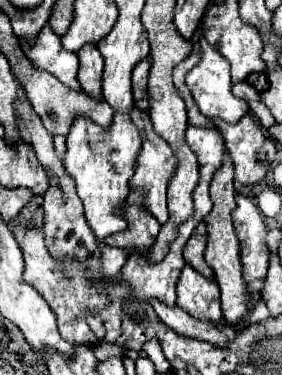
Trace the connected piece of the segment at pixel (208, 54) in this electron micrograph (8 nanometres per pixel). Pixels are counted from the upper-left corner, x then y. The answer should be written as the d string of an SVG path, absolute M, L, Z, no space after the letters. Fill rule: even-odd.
M199 38L199 52L201 58L199 62L187 72L185 76L185 84L191 90L199 110L203 116L215 120L221 118L225 122L237 122L237 118L241 118L241 114L247 114L249 106L245 100L235 98L231 92L231 78L229 78L229 62L225 62L225 58L221 58L221 54L217 54L217 50L213 50L205 38Z

